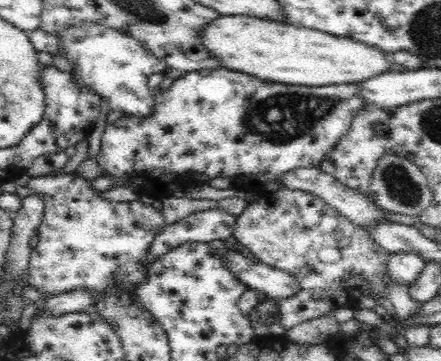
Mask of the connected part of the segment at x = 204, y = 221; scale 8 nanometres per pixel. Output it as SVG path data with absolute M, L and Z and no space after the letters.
M218 208L212 210L203 210L200 212L194 212L190 214L188 218L176 222L176 224L168 224L152 242L149 251L149 262L154 262L162 254L174 250L175 246L178 246L183 242L215 242L224 241L232 236L234 232L236 217L231 215L222 216Z

